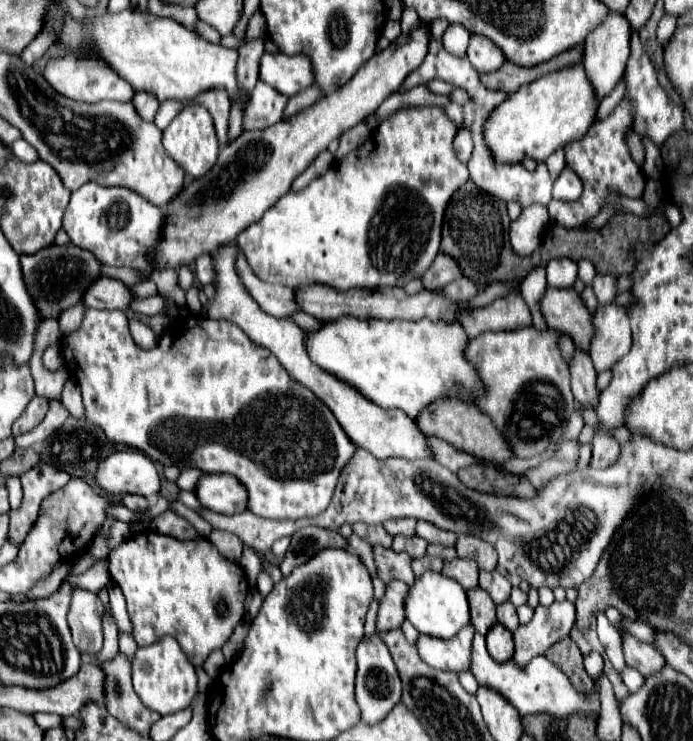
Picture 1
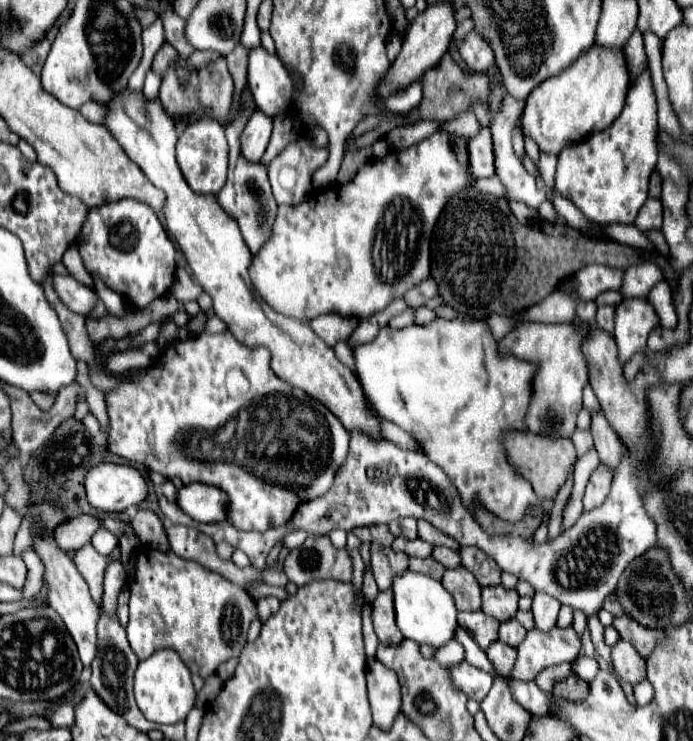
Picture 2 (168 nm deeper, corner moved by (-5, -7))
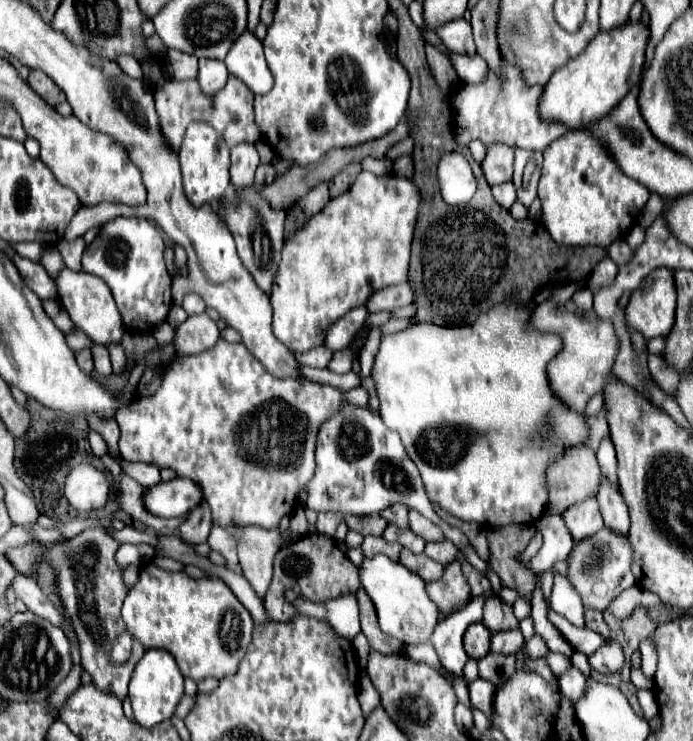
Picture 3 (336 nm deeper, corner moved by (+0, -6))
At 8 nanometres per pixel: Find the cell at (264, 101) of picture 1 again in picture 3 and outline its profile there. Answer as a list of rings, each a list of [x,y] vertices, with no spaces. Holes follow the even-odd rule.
[[[243,142],[231,148],[231,184],[235,188],[251,186],[257,166],[259,166],[259,154],[253,144]]]

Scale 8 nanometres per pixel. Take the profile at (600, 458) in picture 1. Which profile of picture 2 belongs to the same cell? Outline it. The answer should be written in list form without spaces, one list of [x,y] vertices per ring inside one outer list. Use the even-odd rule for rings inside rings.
[[[600,465],[592,473],[592,477],[586,485],[586,493],[584,493],[584,509],[594,509],[594,507],[602,505],[602,501],[606,499],[606,493],[610,491],[610,483],[612,483],[610,471],[612,471],[610,467],[606,469],[606,465]]]

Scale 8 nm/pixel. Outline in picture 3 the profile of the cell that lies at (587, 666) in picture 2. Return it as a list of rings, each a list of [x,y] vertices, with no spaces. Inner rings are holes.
[[[549,652],[545,656],[545,660],[547,660],[547,664],[549,664],[549,668],[551,668],[551,672],[555,676],[561,676],[571,666],[571,660],[569,658],[565,658],[563,654],[555,654],[555,652]]]

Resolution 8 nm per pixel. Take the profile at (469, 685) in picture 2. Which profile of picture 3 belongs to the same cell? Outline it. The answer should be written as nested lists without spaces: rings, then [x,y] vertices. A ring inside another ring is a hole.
[[[475,680],[469,686],[469,694],[471,694],[471,704],[481,710],[489,720],[491,720],[491,712],[493,712],[493,696],[495,696],[495,686],[489,684],[487,680]]]

